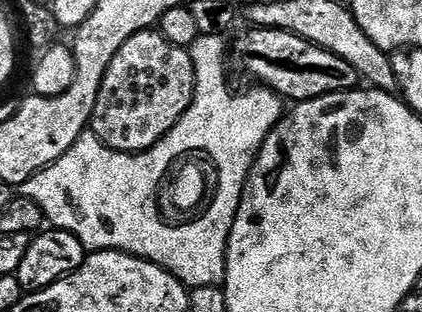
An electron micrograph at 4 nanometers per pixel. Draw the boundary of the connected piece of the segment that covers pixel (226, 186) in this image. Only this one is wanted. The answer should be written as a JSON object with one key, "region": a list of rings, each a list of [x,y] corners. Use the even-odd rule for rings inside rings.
{"region":[[[203,34],[188,47],[189,55],[195,68],[195,92],[193,103],[187,112],[177,121],[175,128],[163,136],[151,149],[139,154],[119,154],[110,146],[104,146],[92,132],[86,132],[59,156],[50,166],[20,183],[20,197],[35,200],[39,208],[43,208],[46,223],[58,230],[66,230],[77,237],[85,245],[86,251],[121,250],[124,254],[134,254],[137,258],[145,258],[159,268],[171,272],[186,287],[200,286],[220,287],[226,274],[226,248],[230,240],[231,228],[242,202],[245,185],[249,173],[257,162],[257,154],[261,145],[267,140],[277,124],[284,118],[284,99],[268,87],[253,86],[245,91],[239,100],[233,99],[229,91],[229,78],[225,75],[227,66],[227,42],[220,34]],[[193,129],[192,141],[201,151],[208,148],[214,150],[214,157],[221,168],[221,198],[217,198],[217,206],[209,213],[209,219],[197,219],[197,204],[191,210],[183,210],[177,204],[165,208],[165,171],[166,166],[180,156],[185,147],[183,133]]]}

